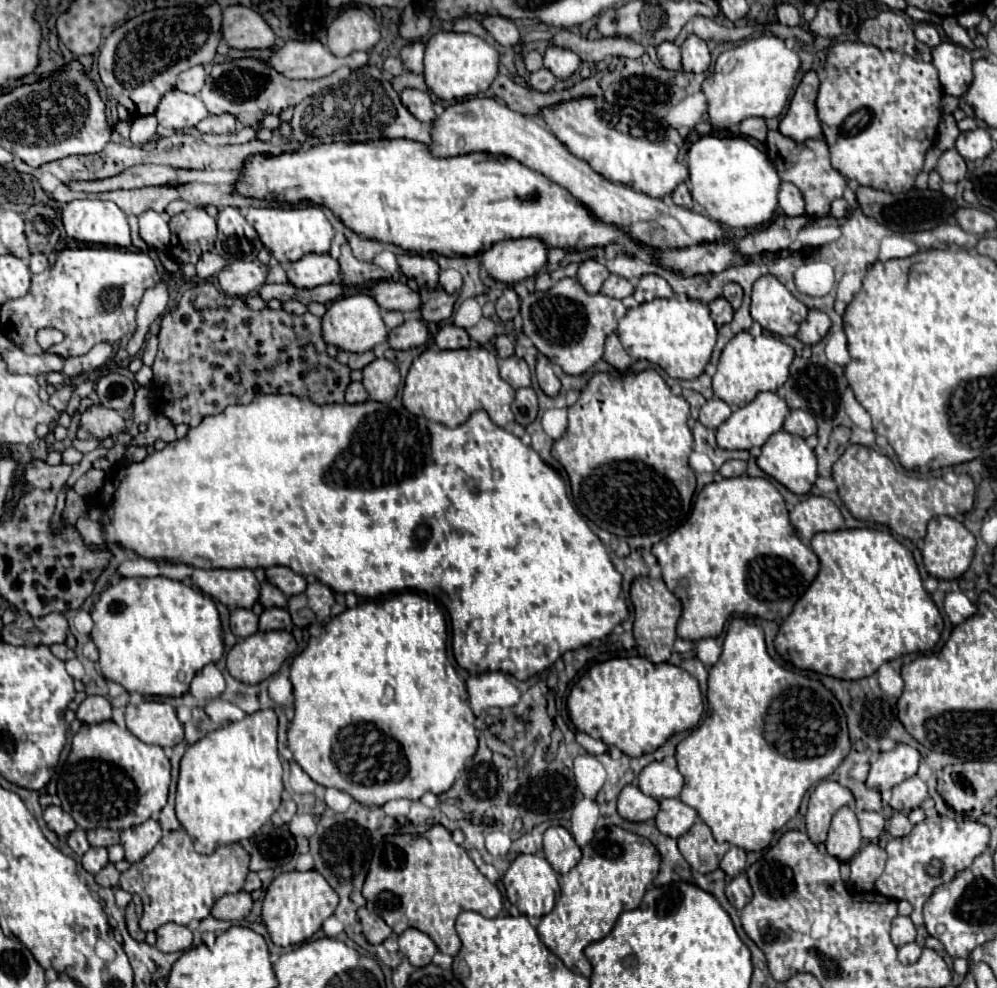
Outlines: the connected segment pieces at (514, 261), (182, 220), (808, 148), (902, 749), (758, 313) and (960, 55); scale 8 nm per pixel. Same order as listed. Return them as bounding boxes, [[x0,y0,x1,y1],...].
[[481,238,547,284],[169,208,217,244],[767,130,847,218],[865,744,921,792],[751,276,807,336],[931,42,973,96]]

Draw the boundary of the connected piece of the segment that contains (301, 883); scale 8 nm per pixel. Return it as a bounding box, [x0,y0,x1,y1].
[261,870,339,948]

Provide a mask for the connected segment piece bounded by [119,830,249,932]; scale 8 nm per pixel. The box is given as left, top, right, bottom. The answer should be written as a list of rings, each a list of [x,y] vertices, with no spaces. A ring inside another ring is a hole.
[[[185,830],[169,832],[159,844],[127,872],[121,874],[119,886],[131,894],[139,894],[143,900],[143,918],[139,926],[149,932],[157,930],[167,922],[189,924],[191,920],[203,920],[211,914],[213,904],[229,894],[239,892],[249,874],[249,854],[240,843],[217,848],[211,856],[195,852],[191,838]]]

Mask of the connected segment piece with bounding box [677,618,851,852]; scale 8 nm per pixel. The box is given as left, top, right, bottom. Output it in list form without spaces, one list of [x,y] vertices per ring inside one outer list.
[[[733,618],[729,622],[729,628],[727,628],[727,636],[725,636],[725,642],[723,642],[723,654],[721,658],[717,660],[717,664],[711,668],[709,672],[709,692],[707,692],[707,702],[709,702],[709,710],[707,710],[707,718],[703,720],[703,724],[693,730],[689,736],[685,736],[679,744],[677,744],[677,768],[679,772],[685,776],[685,786],[683,786],[683,792],[681,792],[681,800],[685,804],[689,804],[691,808],[697,810],[697,814],[703,818],[703,822],[711,828],[715,840],[719,842],[729,842],[737,848],[743,848],[747,852],[757,852],[757,850],[765,850],[771,840],[773,840],[773,834],[783,828],[791,818],[795,818],[795,814],[799,812],[799,806],[801,806],[801,800],[803,796],[807,794],[807,790],[811,786],[815,786],[817,782],[825,780],[827,776],[831,776],[839,764],[845,760],[845,756],[849,754],[851,750],[851,742],[849,742],[849,732],[847,732],[847,720],[845,720],[845,712],[839,704],[839,700],[833,696],[831,690],[827,690],[819,680],[813,680],[805,674],[799,674],[799,672],[793,672],[793,670],[787,670],[783,668],[781,664],[777,664],[767,648],[765,648],[765,640],[763,640],[763,630],[755,624],[747,624],[743,618]]]

